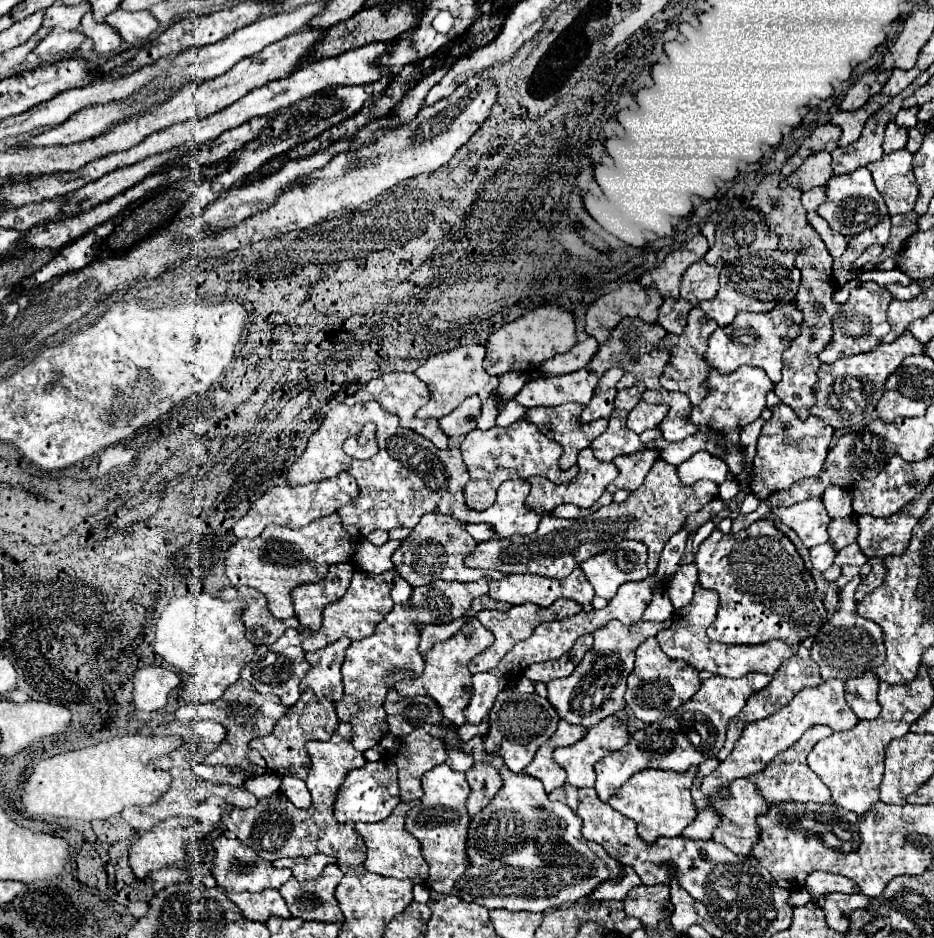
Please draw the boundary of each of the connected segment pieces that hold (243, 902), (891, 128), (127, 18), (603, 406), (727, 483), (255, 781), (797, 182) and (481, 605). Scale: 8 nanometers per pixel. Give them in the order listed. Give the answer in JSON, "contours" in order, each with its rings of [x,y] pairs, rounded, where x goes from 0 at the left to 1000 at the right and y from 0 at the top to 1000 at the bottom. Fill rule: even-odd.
{"contours":[[[[283,949],[276,953],[268,951],[255,951],[255,953],[244,953],[244,957],[255,964],[255,968],[261,972],[266,981],[272,983],[285,983],[289,977],[300,977],[300,979],[310,979],[310,972],[304,964],[304,957],[300,955],[298,949]]],[[[953,130],[951,136],[949,136],[949,145],[946,145],[946,162],[957,162],[957,160],[964,160],[964,158],[970,158],[970,151],[972,151],[972,139],[961,134],[959,130]]],[[[131,9],[122,11],[113,23],[118,28],[122,28],[131,43],[139,49],[146,49],[146,45],[154,45],[154,43],[161,43],[167,32],[169,32],[169,21],[165,17],[161,17],[163,13],[161,11],[150,11],[150,13],[135,13]]],[[[653,392],[636,414],[634,426],[627,431],[621,450],[634,450],[640,446],[653,446],[657,435],[657,422],[660,422],[660,407],[666,403],[664,392]]],[[[779,503],[779,510],[771,516],[771,531],[779,537],[784,531],[788,531],[788,527],[790,527],[788,507],[784,507],[784,503]]],[[[283,825],[283,827],[270,827],[261,834],[261,840],[266,844],[270,844],[276,853],[278,851],[287,851],[289,846],[293,846],[300,840],[300,827],[296,825]]],[[[874,162],[861,171],[861,175],[844,188],[844,196],[850,200],[867,203],[891,190],[891,168],[889,162]]],[[[518,633],[518,635],[514,635],[514,638],[510,638],[510,640],[505,642],[505,650],[507,650],[507,652],[520,650],[520,648],[525,648],[525,650],[546,650],[548,646],[542,644],[542,642],[531,642],[531,640],[525,638],[522,633]]]]}

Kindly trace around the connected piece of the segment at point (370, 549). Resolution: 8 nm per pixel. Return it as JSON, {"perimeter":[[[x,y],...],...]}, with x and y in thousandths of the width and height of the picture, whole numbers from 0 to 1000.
{"perimeter":[[[415,576],[409,582],[400,582],[396,578],[388,578],[381,584],[381,591],[377,597],[381,597],[381,601],[388,608],[394,610],[411,610],[411,608],[422,608],[422,601],[418,597],[418,593],[424,588],[424,584],[428,582],[426,576]]]}

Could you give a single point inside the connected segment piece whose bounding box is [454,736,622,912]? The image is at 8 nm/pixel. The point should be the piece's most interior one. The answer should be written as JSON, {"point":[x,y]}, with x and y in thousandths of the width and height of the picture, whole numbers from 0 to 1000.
{"point":[559,885]}

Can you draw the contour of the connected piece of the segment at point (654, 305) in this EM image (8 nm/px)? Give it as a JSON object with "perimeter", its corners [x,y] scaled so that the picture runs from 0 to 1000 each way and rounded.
{"perimeter":[[[668,301],[664,307],[655,309],[653,313],[640,316],[632,326],[630,333],[625,337],[627,341],[627,356],[636,358],[642,367],[651,362],[655,350],[668,339],[668,337],[685,337],[687,341],[700,345],[702,337],[704,337],[704,328],[709,324],[709,316],[707,311],[702,311],[702,307],[687,307],[683,301]]]}

